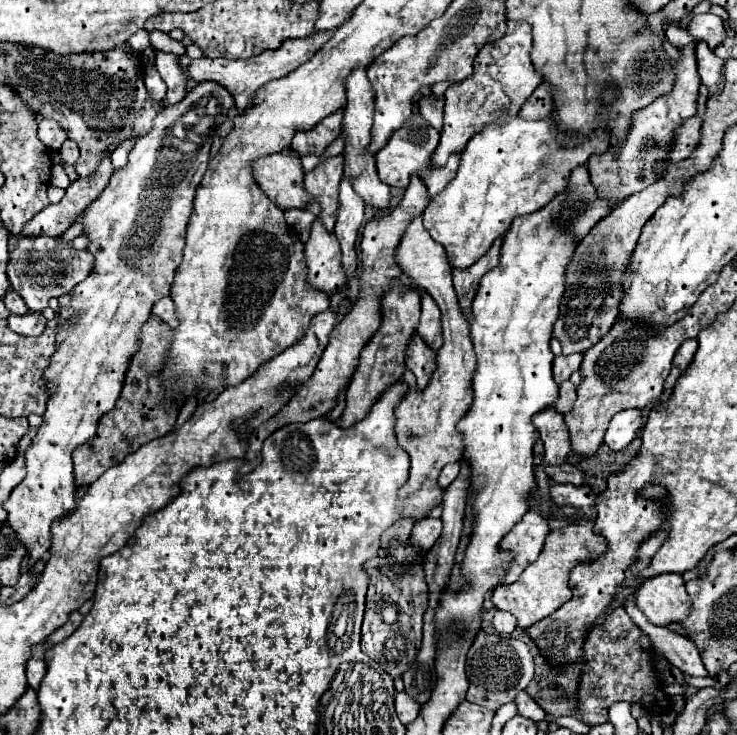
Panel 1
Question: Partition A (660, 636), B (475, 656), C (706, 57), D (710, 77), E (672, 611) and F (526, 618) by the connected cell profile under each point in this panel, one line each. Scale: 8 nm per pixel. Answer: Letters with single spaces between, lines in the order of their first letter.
A
B
C D
E
F

